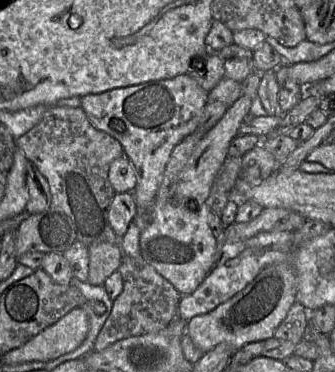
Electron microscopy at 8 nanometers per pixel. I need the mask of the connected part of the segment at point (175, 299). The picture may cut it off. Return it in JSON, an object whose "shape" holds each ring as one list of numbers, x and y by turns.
{"shape":[[123,254,118,271,123,289,113,301,111,313,96,337,94,351,102,351,121,339,158,332,178,317,182,295,142,257]]}

